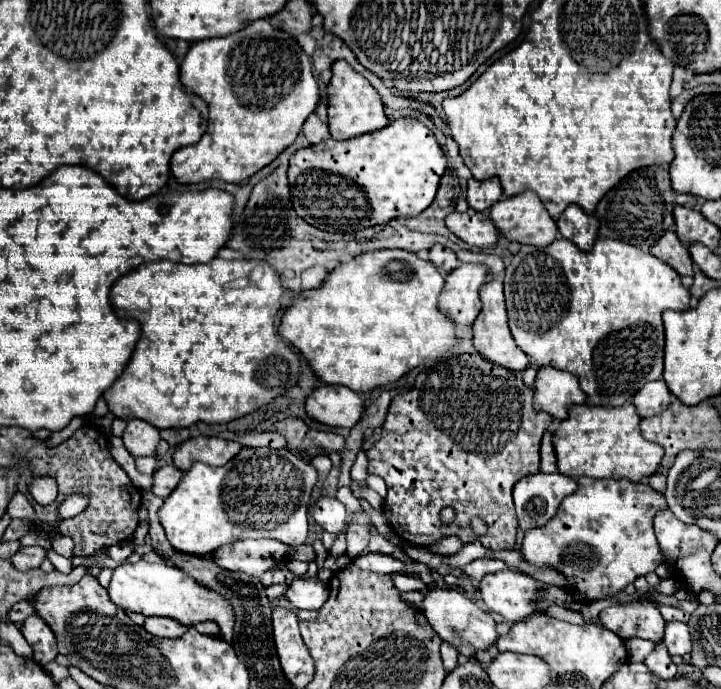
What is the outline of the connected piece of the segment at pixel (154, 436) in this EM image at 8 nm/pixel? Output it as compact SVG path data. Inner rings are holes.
M132 419L122 435L122 441L132 457L154 457L160 443L160 433L146 421Z

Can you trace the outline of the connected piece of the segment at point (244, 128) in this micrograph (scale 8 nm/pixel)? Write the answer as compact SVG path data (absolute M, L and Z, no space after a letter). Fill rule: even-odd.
M266 19L254 21L228 37L192 43L180 65L180 81L188 93L202 97L210 111L208 127L202 139L196 145L182 147L172 155L170 171L182 185L194 185L202 181L246 181L262 167L270 165L284 149L296 141L304 121L320 101L318 81L312 75L310 57L300 49L294 37L274 29Z

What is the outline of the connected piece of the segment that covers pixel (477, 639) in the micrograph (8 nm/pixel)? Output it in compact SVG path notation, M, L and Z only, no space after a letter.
M408 563L404 567L404 571L400 573L406 573L406 575L418 575L428 587L428 595L424 595L424 601L422 601L422 613L426 615L428 623L432 625L432 629L442 637L442 641L454 645L458 649L458 653L466 655L466 657L474 657L474 653L478 649L486 649L490 647L492 643L496 643L498 639L498 633L496 633L496 621L492 619L490 613L482 611L472 599L468 599L462 591L458 589L442 589L434 583L432 575L430 575L430 567L424 565L424 563Z

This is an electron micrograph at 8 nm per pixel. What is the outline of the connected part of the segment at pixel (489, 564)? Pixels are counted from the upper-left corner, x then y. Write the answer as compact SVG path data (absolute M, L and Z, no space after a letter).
M476 559L476 561L472 561L472 571L470 571L470 577L474 579L474 581L480 581L486 573L492 573L492 571L500 571L500 569L506 569L508 565L504 563L504 561L500 561L500 559Z

